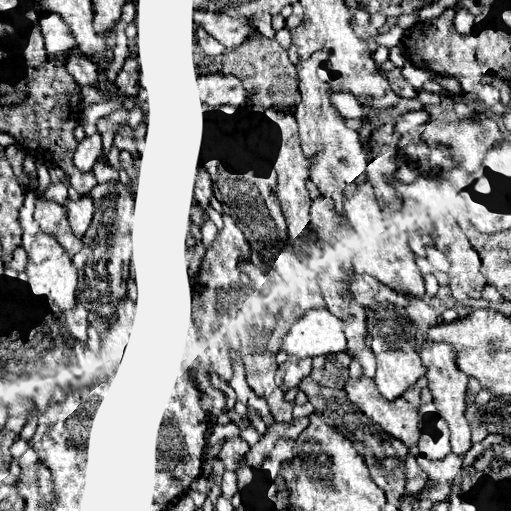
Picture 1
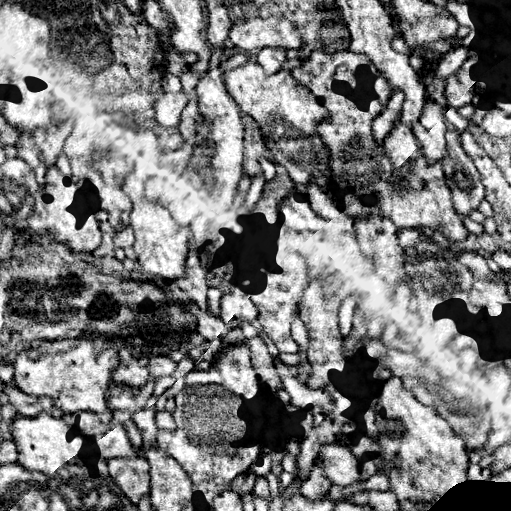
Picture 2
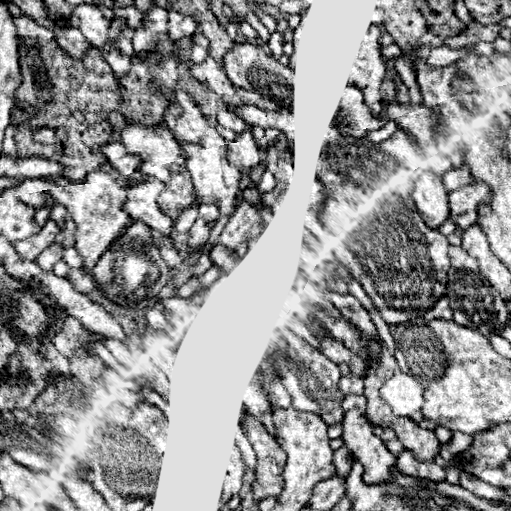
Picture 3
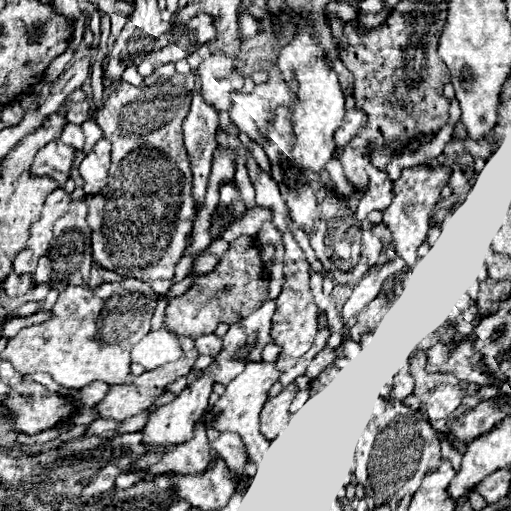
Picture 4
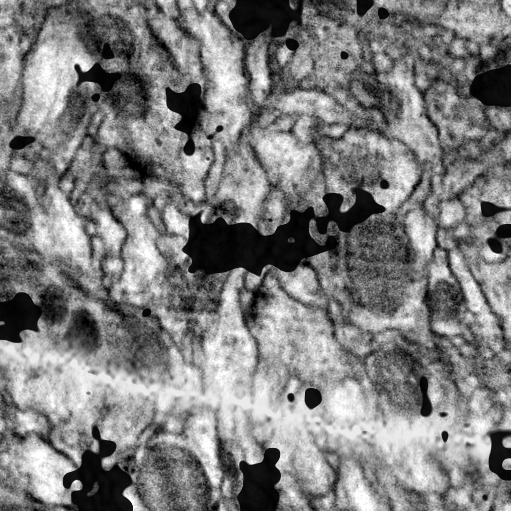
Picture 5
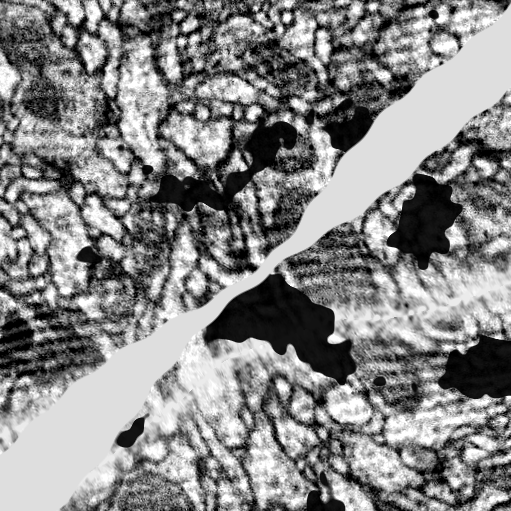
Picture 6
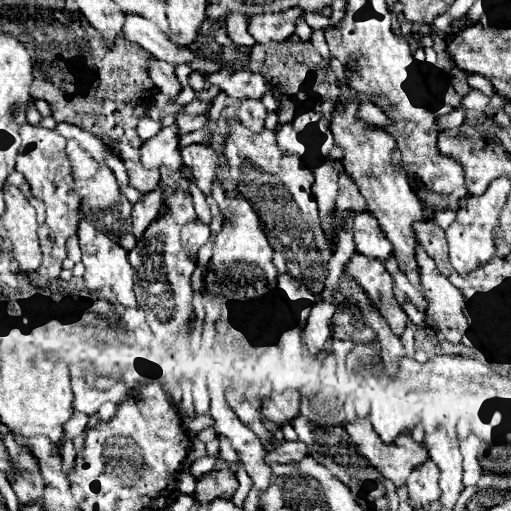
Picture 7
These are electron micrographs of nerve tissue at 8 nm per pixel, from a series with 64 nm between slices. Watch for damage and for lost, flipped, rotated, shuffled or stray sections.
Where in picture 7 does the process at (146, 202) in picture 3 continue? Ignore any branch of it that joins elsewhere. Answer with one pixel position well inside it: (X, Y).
(144, 213)

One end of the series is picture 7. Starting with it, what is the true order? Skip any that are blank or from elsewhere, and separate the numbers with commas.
7, 1, 2, 5, 6, 4, 3

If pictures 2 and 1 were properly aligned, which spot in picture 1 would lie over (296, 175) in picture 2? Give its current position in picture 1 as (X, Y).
(244, 230)

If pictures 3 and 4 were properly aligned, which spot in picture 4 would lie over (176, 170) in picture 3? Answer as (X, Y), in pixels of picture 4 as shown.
(350, 147)

